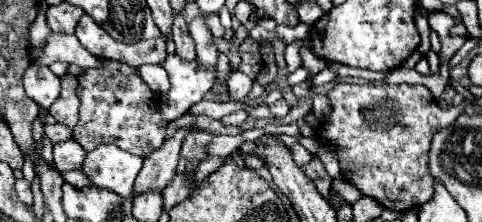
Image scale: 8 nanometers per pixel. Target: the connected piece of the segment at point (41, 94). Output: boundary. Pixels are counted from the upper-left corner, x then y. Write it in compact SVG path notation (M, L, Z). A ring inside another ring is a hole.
M30 64L22 76L24 90L36 104L50 108L52 102L60 96L60 80L48 66Z

